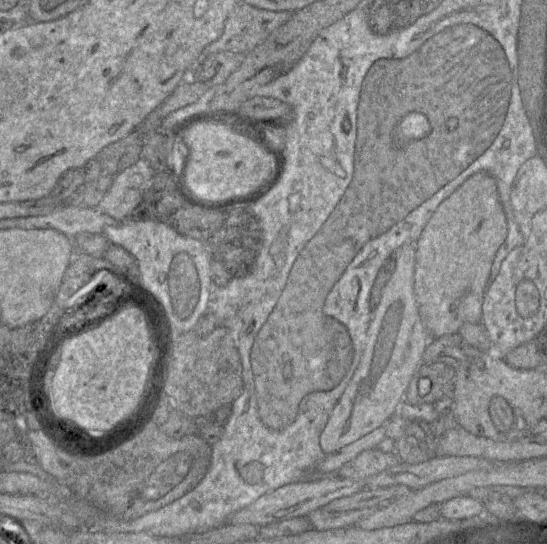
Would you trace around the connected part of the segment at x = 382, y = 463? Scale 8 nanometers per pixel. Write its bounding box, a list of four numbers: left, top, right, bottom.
[336,448,400,480]

